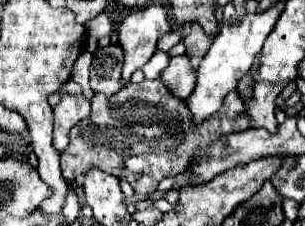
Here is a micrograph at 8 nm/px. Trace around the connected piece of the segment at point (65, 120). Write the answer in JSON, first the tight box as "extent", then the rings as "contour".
{"extent":[53,94,91,152],"contour":[[[63,94],[59,104],[53,108],[55,112],[55,132],[53,144],[61,152],[69,144],[69,130],[71,126],[79,124],[81,118],[89,116],[91,102],[83,94]]]}

